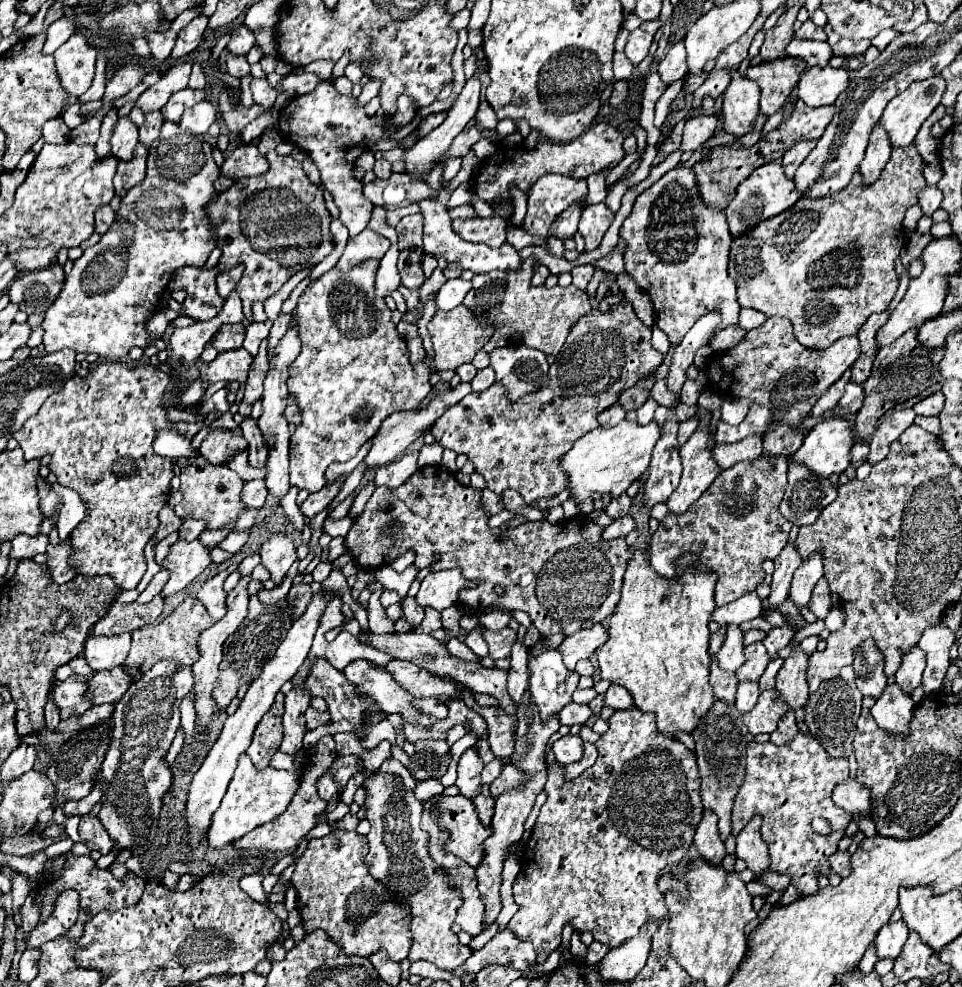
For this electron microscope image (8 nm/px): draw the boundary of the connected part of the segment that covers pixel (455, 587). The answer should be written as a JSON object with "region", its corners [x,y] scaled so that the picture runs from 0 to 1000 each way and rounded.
{"region":[[[464,576],[447,581],[439,587],[432,609],[437,615],[449,615],[453,619],[462,619],[464,615],[476,609],[476,599],[484,595],[484,587],[478,576]]]}

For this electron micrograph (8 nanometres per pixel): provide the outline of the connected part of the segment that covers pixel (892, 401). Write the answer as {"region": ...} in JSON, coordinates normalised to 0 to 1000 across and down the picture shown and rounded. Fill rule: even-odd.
{"region":[[[944,335],[933,345],[929,345],[925,352],[919,352],[913,356],[909,364],[909,372],[904,382],[898,386],[898,410],[890,418],[888,437],[894,447],[902,447],[904,441],[911,437],[913,425],[927,414],[933,408],[940,408],[946,402],[952,402],[960,394],[977,388],[975,378],[975,366],[981,360],[981,354],[963,354],[952,345],[954,335]]]}

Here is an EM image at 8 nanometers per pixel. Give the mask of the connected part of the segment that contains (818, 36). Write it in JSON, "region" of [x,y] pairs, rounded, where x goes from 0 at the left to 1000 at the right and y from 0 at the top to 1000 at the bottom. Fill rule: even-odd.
{"region":[[[840,19],[838,23],[834,23],[834,27],[825,33],[827,40],[846,40],[846,42],[859,42],[859,33],[854,27],[848,27],[844,23],[844,19]]]}

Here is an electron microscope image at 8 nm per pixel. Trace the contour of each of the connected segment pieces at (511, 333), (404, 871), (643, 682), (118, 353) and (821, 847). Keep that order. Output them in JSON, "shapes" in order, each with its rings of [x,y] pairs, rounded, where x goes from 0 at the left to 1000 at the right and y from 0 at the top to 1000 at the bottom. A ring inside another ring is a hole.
{"shapes":[[[[547,262],[543,264],[543,271],[538,275],[509,275],[491,281],[491,293],[482,301],[480,309],[484,309],[497,325],[505,321],[505,325],[514,331],[511,343],[503,350],[505,358],[511,358],[516,352],[545,348],[553,354],[563,354],[568,360],[580,360],[588,345],[588,339],[593,337],[593,331],[601,327],[601,323],[609,319],[609,315],[615,313],[609,295],[597,289],[578,289],[574,293],[570,293],[568,289],[555,291],[551,283],[553,271],[557,266],[559,264],[555,262]]],[[[385,785],[378,791],[378,799],[383,801],[378,814],[383,818],[380,828],[387,836],[385,844],[380,846],[385,862],[378,874],[385,887],[393,891],[401,901],[405,901],[407,911],[414,911],[414,915],[426,919],[428,959],[424,972],[443,972],[457,982],[472,984],[491,968],[489,959],[478,957],[476,949],[468,941],[474,923],[480,917],[480,905],[476,899],[468,897],[468,887],[464,884],[464,880],[455,880],[445,864],[445,846],[437,840],[439,814],[432,812],[430,801],[414,797],[410,785]]],[[[659,558],[657,568],[653,570],[647,605],[640,613],[640,619],[634,625],[632,635],[632,649],[620,658],[624,684],[634,692],[642,692],[659,708],[659,716],[667,720],[678,720],[682,724],[684,743],[690,747],[701,749],[705,743],[719,743],[726,730],[734,724],[734,720],[742,714],[740,696],[736,694],[736,680],[738,680],[738,664],[736,664],[736,649],[738,637],[736,631],[740,629],[742,613],[742,591],[744,583],[740,581],[726,581],[721,579],[719,570],[713,568],[705,576],[705,589],[692,589],[686,585],[676,572],[672,572],[669,560]]],[[[173,123],[168,127],[166,139],[156,149],[152,181],[137,189],[127,202],[125,220],[114,230],[114,234],[106,238],[104,246],[89,252],[87,258],[77,264],[77,273],[69,281],[64,297],[48,315],[44,333],[46,352],[50,358],[73,352],[83,358],[100,358],[112,366],[127,366],[139,350],[156,350],[158,341],[152,337],[150,327],[160,319],[162,307],[170,297],[179,277],[191,268],[210,271],[225,250],[212,208],[222,200],[222,183],[227,179],[229,171],[220,161],[220,149],[210,139],[189,133],[185,125]]],[[[830,743],[813,757],[800,751],[782,751],[778,753],[775,763],[775,787],[761,820],[761,845],[767,846],[782,827],[790,824],[794,828],[790,844],[800,862],[800,882],[821,887],[832,909],[850,903],[852,887],[858,887],[863,897],[870,898],[875,890],[865,882],[861,868],[871,860],[871,852],[877,848],[877,840],[886,828],[867,816],[863,805],[871,793],[881,789],[881,769],[863,767],[842,743]],[[848,828],[863,832],[863,846],[850,846],[844,842],[842,834]]]]}

